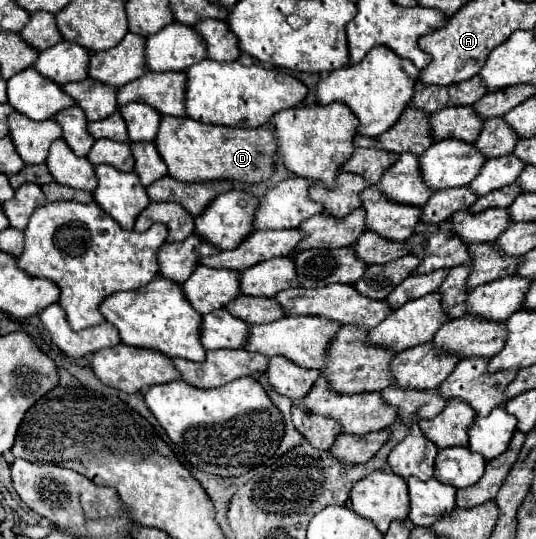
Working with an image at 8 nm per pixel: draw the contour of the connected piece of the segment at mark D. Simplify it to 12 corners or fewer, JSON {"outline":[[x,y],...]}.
{"outline":[[162,117],[156,147],[186,183],[272,177],[270,127]]}

